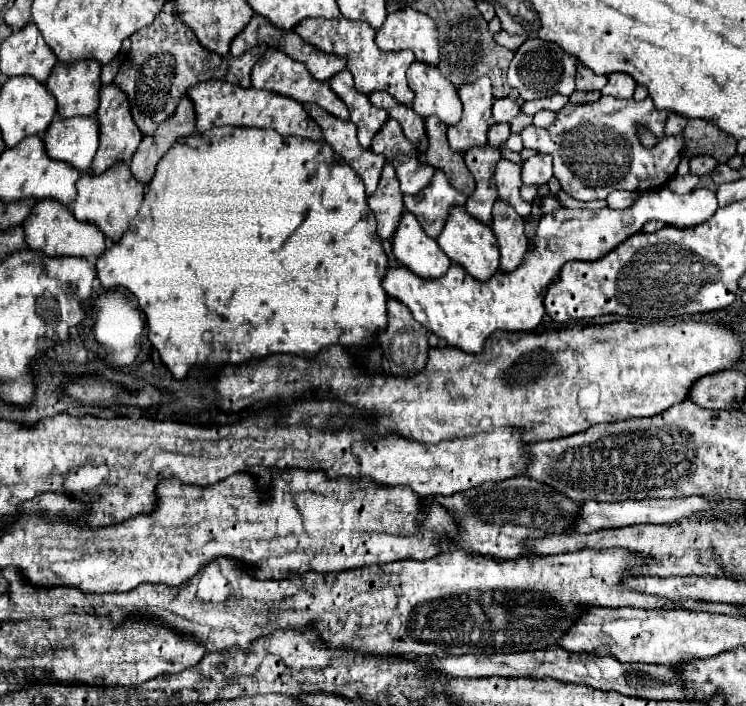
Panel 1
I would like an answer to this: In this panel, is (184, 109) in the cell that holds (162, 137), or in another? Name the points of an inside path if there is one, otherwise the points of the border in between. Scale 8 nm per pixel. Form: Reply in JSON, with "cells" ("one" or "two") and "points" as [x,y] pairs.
{"cells":"one","points":[[173,122]]}

